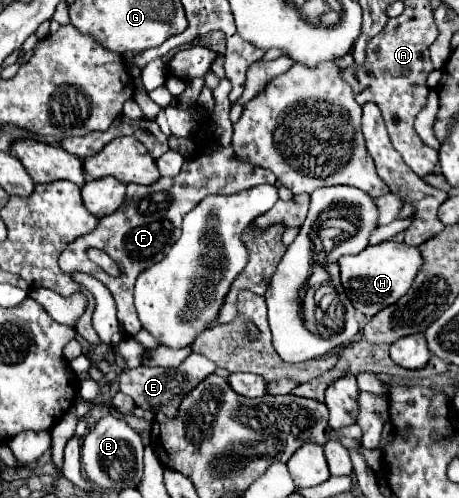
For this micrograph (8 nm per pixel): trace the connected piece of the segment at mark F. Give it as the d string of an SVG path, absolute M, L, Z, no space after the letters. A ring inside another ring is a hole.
M204 137L204 145L202 145L200 153L196 153L196 157L192 157L192 159L186 159L176 177L162 177L152 187L140 187L134 183L128 185L124 207L120 207L120 211L100 219L98 227L96 227L96 231L92 231L92 235L84 235L84 237L76 239L76 243L70 243L66 247L66 251L60 255L60 269L68 275L74 271L90 273L100 283L104 283L116 301L118 321L120 321L124 333L136 335L142 329L142 325L138 321L138 315L134 311L134 301L132 301L134 281L144 269L152 267L154 263L164 259L164 255L168 255L170 247L180 237L180 225L182 225L184 215L190 213L212 191L218 191L218 195L232 195L238 191L250 189L254 185L260 185L260 183L274 185L276 183L274 173L242 161L234 153L232 147L224 147L218 141ZM90 247L96 247L96 249L102 249L104 253L108 253L120 267L122 275L114 279L114 277L106 275L104 271L100 271L86 255L86 251Z

